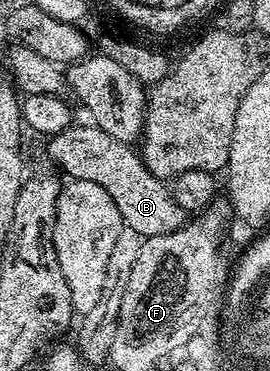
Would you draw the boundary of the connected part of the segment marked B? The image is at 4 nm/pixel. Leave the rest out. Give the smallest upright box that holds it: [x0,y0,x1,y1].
[47,125,189,239]

